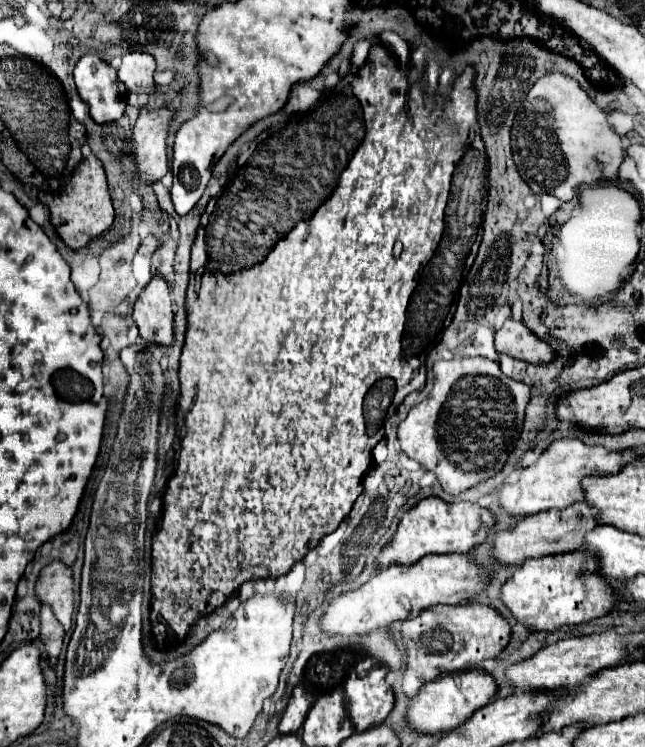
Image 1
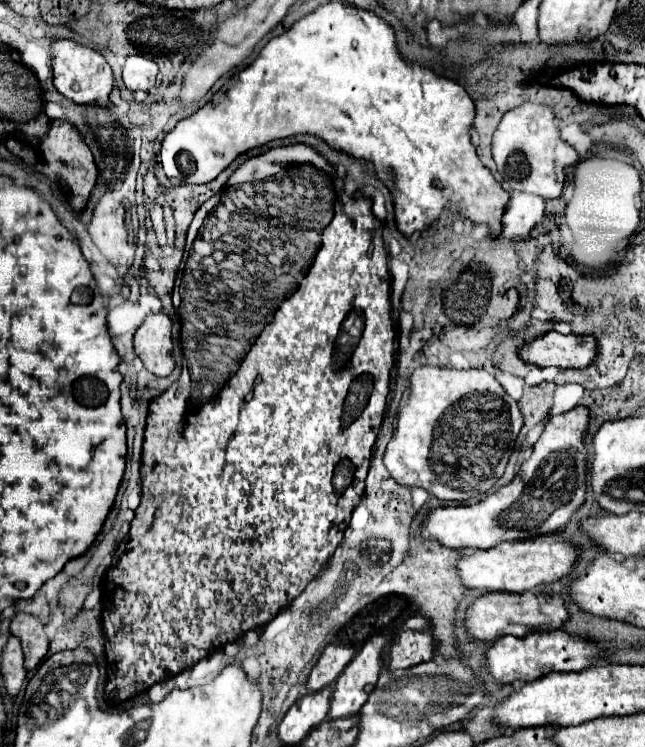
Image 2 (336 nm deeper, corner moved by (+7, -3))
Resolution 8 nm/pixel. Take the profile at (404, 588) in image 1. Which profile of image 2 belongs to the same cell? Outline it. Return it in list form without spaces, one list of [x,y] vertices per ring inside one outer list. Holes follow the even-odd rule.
[[[543,534],[527,540],[503,542],[489,550],[471,550],[467,554],[461,554],[455,570],[463,586],[467,586],[469,590],[479,588],[489,592],[527,592],[539,584],[555,582],[567,576],[573,570],[577,558],[579,552],[567,538],[563,538],[561,534]]]

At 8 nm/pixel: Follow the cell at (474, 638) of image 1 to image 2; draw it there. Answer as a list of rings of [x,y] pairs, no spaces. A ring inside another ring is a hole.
[[[487,592],[467,608],[465,630],[471,638],[483,642],[495,642],[497,638],[507,634],[523,638],[531,632],[551,632],[561,628],[565,620],[567,620],[567,610],[559,596],[543,596],[535,592],[521,592],[521,594]]]

